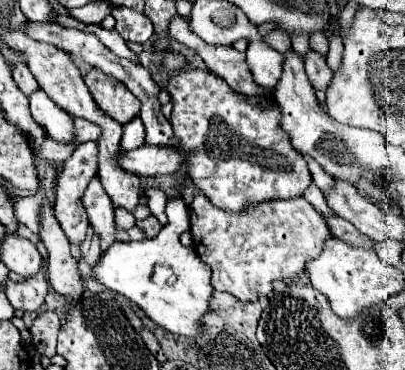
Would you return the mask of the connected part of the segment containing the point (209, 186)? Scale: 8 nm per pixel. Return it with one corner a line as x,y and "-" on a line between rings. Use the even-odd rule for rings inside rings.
186,69
176,71
178,75
168,77
164,89
172,97
172,129
178,137
178,149
190,155
184,163
184,171
218,209
228,213
242,213
248,207
264,201
292,199
302,197
304,191
312,185
312,173
304,157
292,147
292,137
280,127
282,113
278,105
254,105
246,95
240,95
230,89
230,85
208,69

